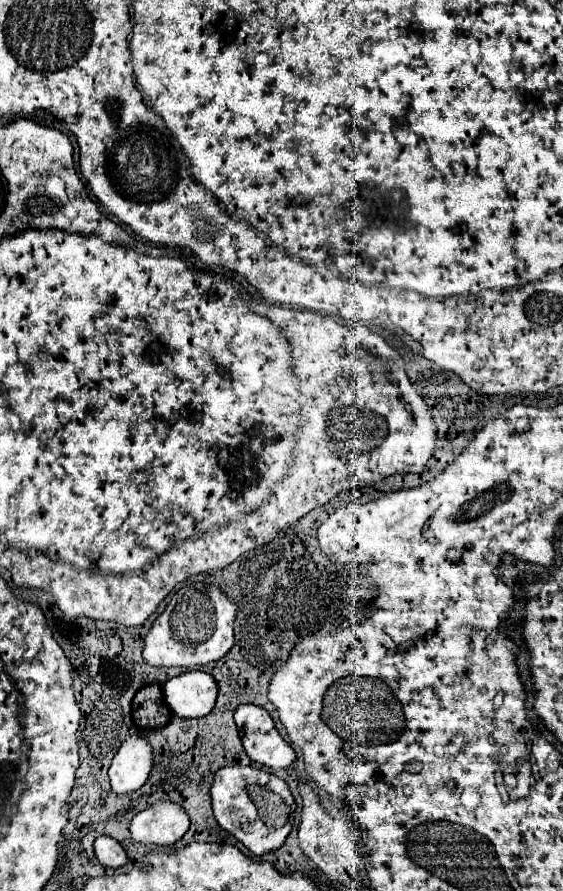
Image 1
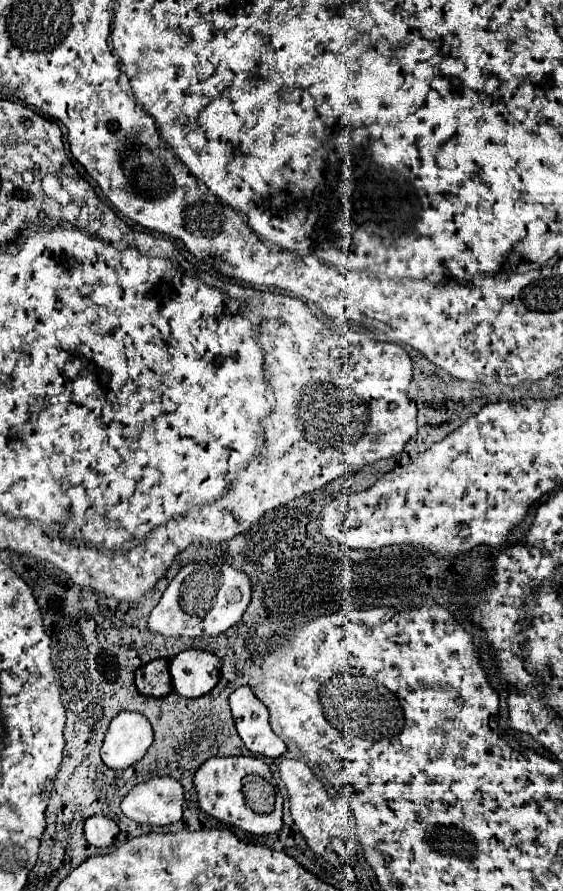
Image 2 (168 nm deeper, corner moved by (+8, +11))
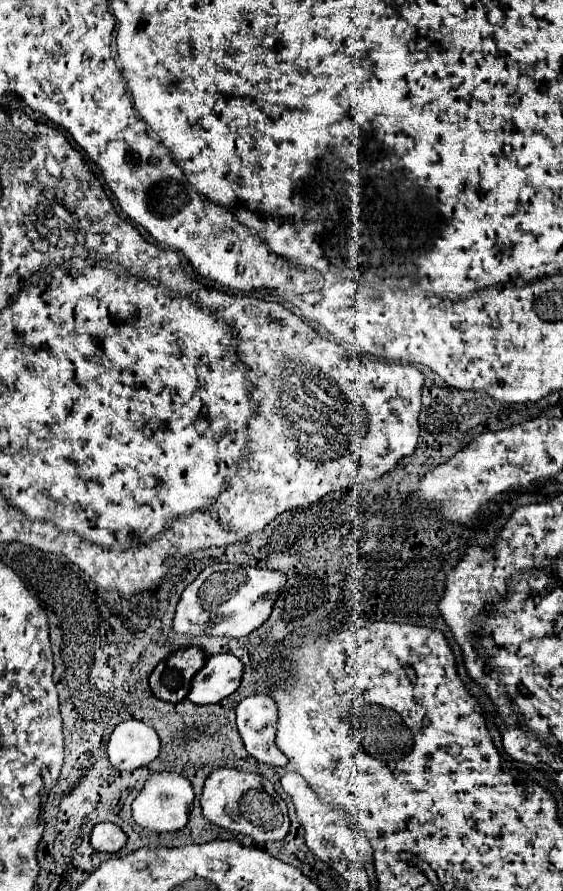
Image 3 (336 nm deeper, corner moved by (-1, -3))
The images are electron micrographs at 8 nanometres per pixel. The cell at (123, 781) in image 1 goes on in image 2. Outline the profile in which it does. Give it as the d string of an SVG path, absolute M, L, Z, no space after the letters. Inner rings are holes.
M122 711L108 725L102 743L102 761L110 769L126 769L144 757L152 741L150 721L140 713Z

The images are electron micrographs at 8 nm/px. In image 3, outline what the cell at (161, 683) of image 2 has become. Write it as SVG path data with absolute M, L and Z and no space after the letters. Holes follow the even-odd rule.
M195 647L169 655L165 659L165 671L161 673L161 677L157 679L157 675L153 673L153 681L149 681L153 695L169 703L183 701L183 697L187 697L189 693L189 683L193 675L203 667L203 663L205 655L203 651L195 651Z

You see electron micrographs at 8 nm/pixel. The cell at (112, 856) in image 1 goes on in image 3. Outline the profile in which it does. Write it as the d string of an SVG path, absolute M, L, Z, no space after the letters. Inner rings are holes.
M99 823L91 831L91 845L95 851L117 853L127 841L127 835L115 823Z

